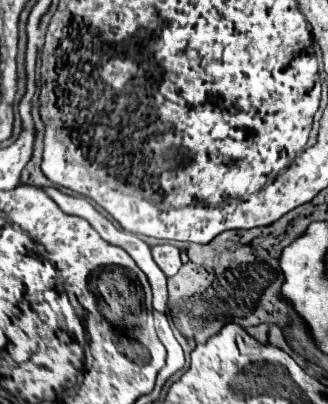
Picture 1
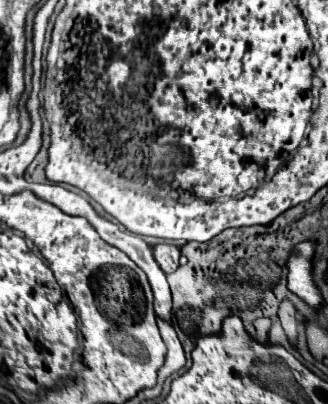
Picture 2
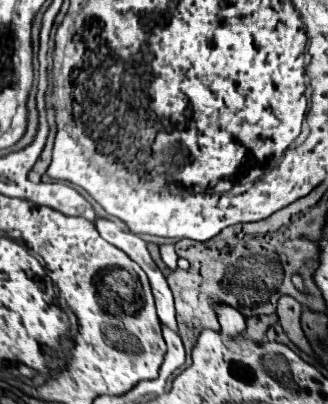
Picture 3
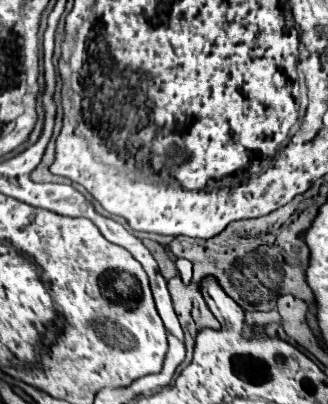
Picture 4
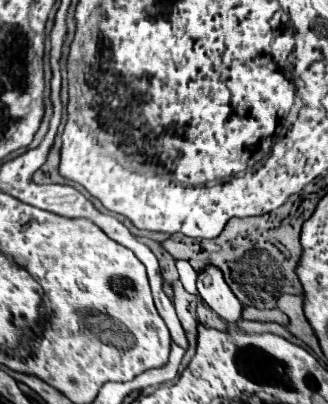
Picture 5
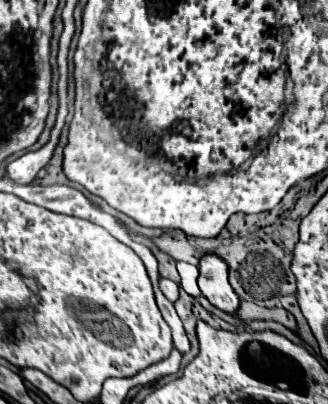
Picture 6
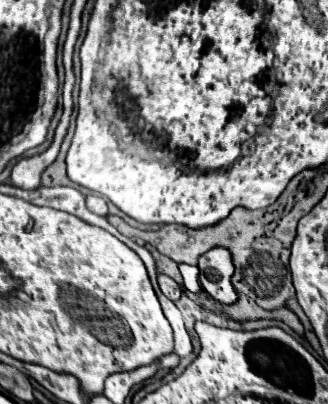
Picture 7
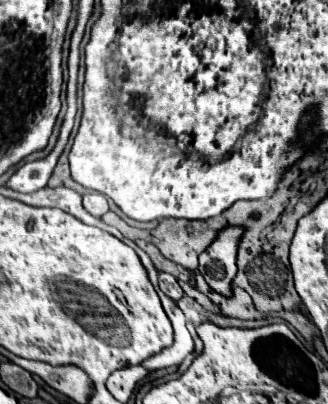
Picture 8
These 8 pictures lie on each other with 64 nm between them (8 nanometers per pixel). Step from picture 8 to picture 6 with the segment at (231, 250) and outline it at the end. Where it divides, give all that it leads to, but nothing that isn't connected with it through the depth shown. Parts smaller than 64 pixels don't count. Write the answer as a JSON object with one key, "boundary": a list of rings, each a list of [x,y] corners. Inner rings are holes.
{"boundary":[[[204,256],[200,260],[198,286],[202,296],[218,310],[226,314],[236,314],[240,300],[228,282],[228,266],[218,256]]]}

